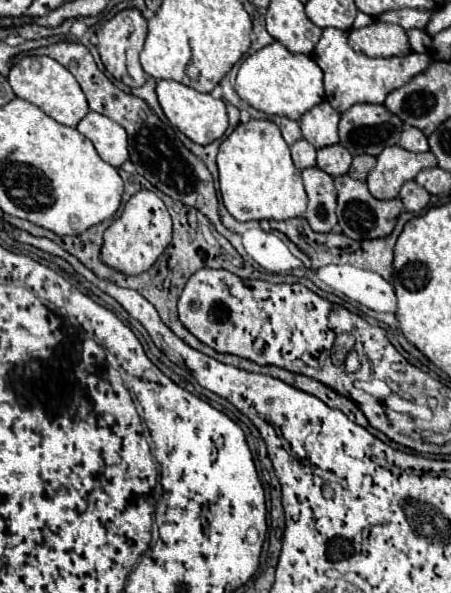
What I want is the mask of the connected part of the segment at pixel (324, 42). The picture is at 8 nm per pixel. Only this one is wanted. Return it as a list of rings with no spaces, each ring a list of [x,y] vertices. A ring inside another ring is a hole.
[[[324,29],[312,57],[316,65],[324,71],[326,101],[332,103],[332,107],[340,113],[348,111],[356,103],[384,103],[390,91],[406,85],[412,77],[428,69],[428,65],[434,61],[432,53],[416,51],[410,51],[402,57],[368,57],[354,51],[348,45],[348,33],[340,29]]]

